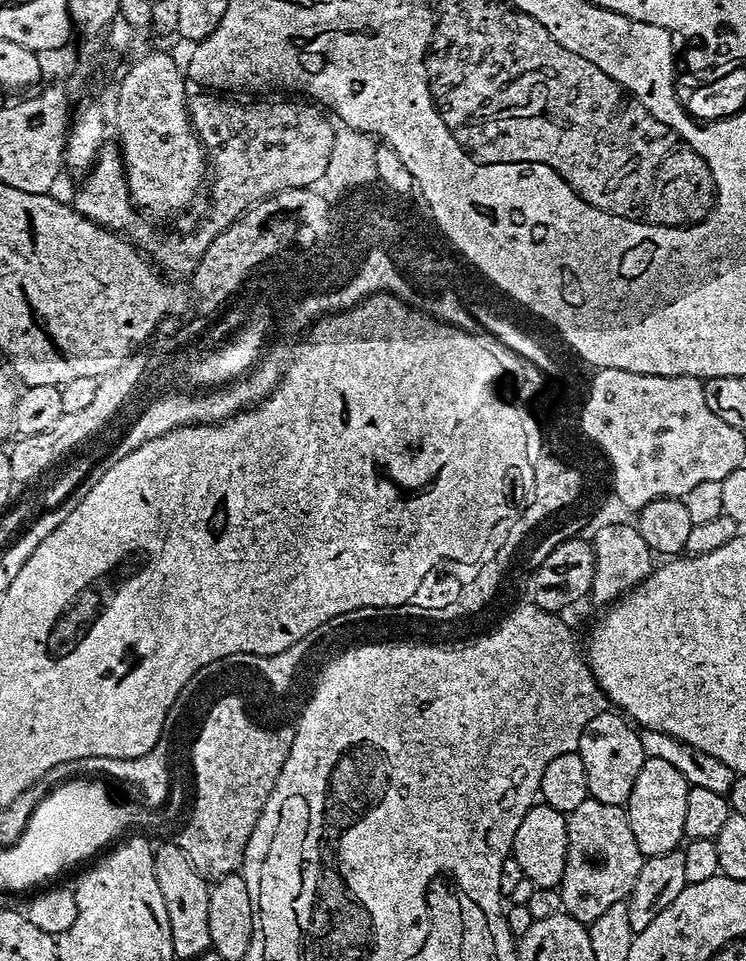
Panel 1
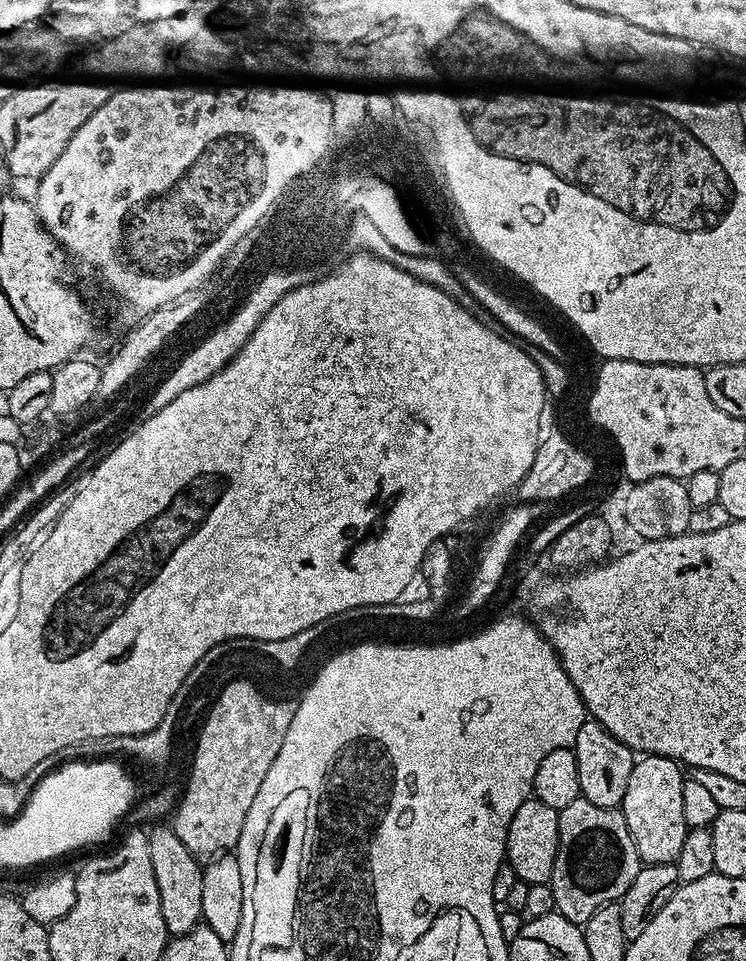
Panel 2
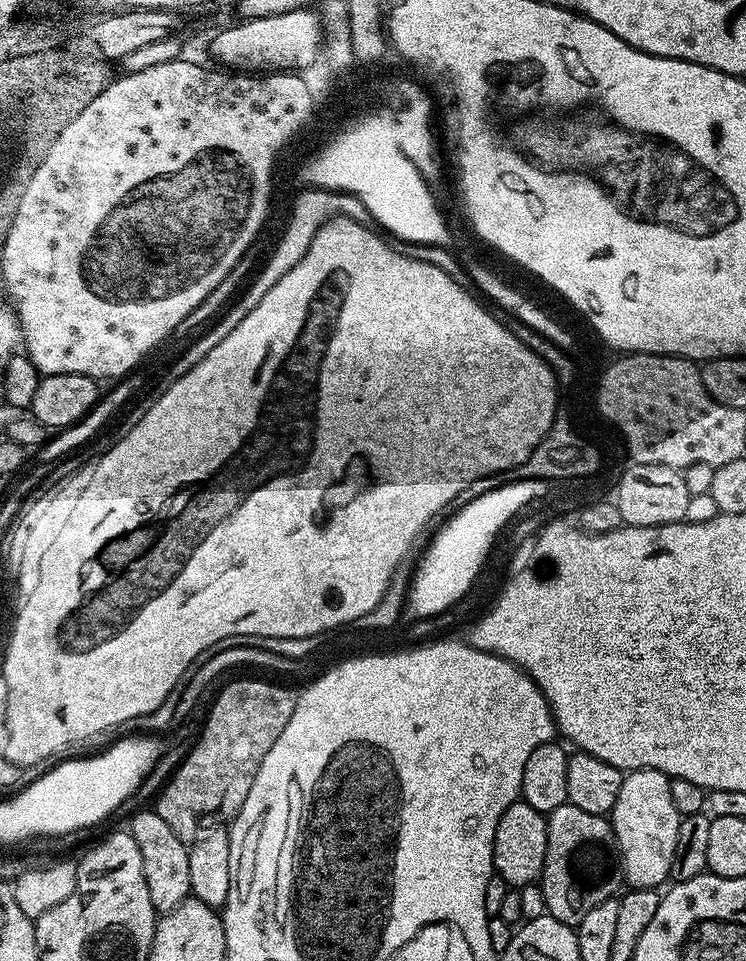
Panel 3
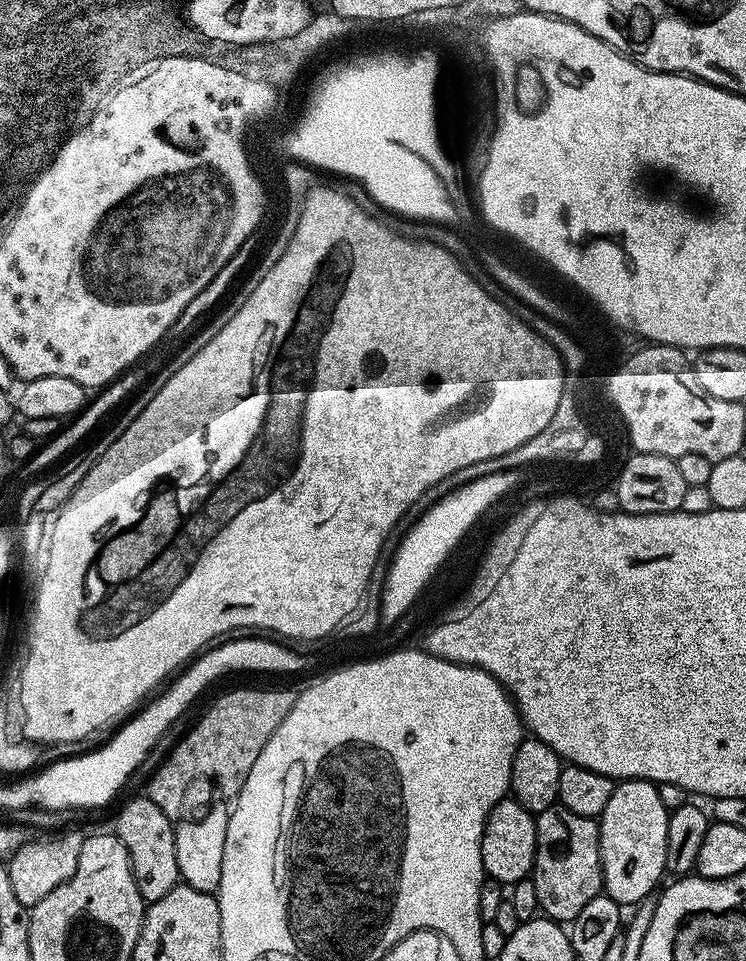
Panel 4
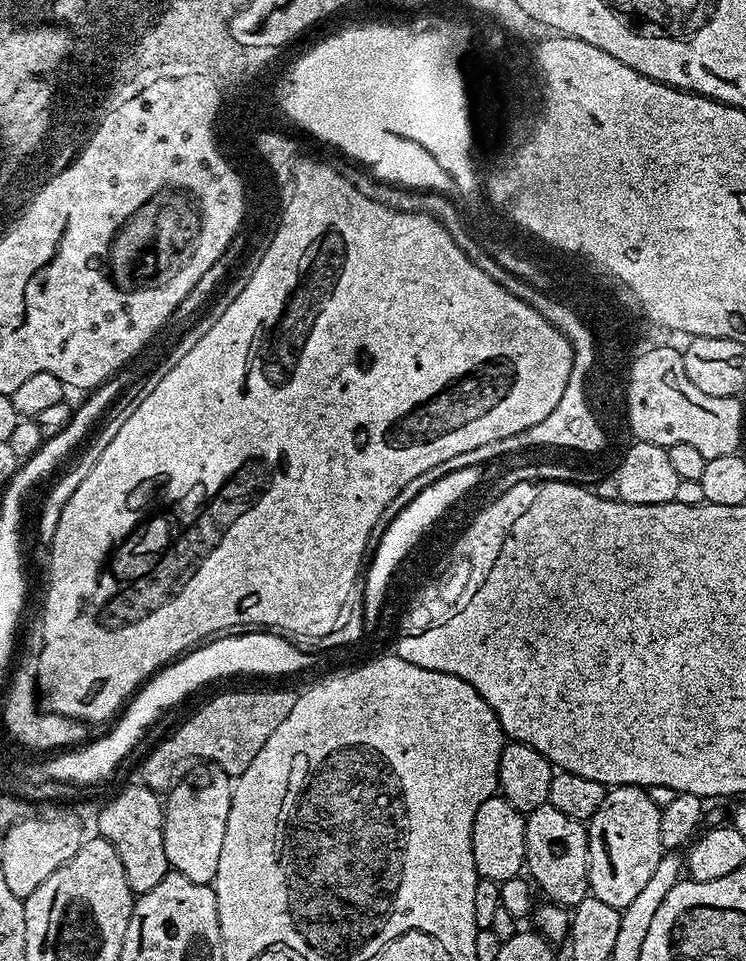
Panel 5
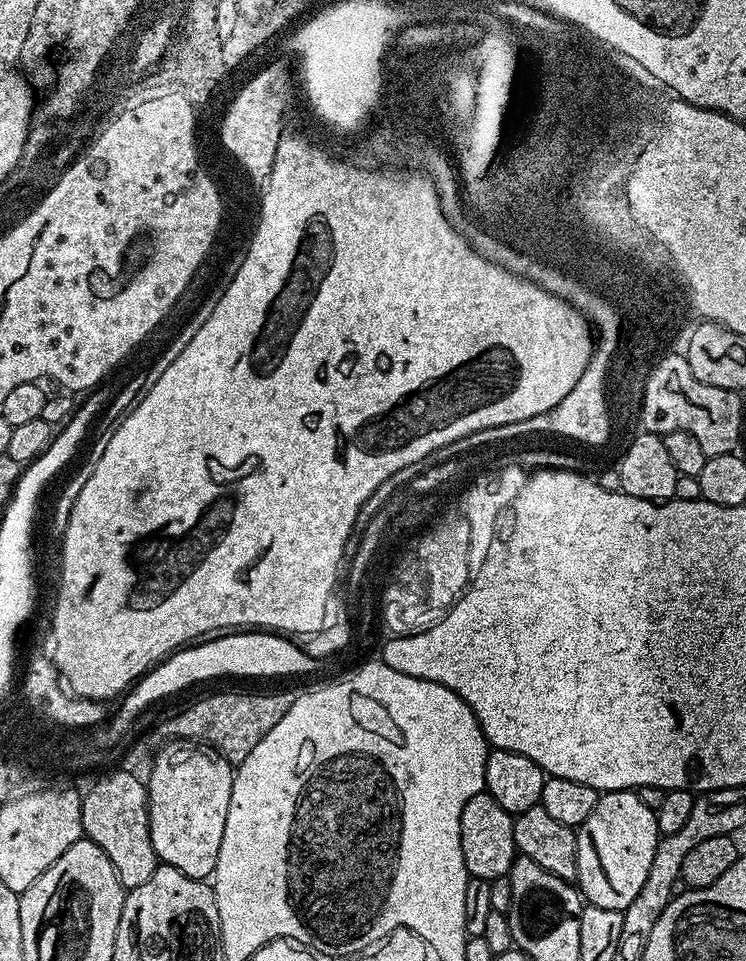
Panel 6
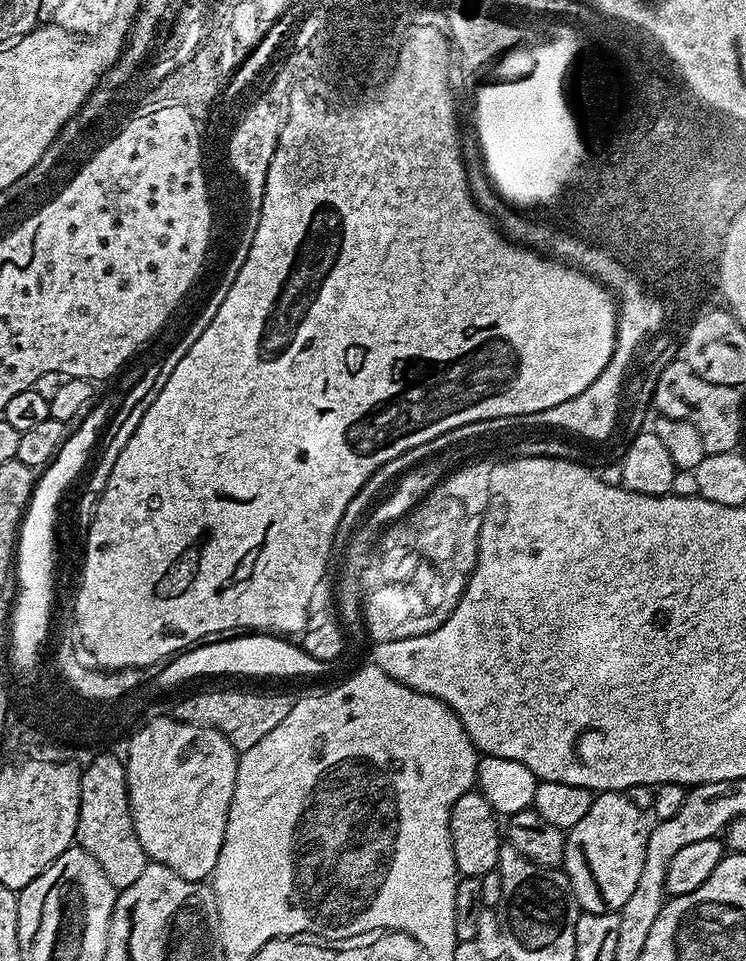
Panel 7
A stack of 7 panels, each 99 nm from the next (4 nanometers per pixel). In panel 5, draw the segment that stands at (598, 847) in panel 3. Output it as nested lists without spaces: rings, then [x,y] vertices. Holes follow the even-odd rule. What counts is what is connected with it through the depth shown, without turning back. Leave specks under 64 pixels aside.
[[[550,803],[538,806],[527,813],[526,826],[526,872],[531,883],[545,892],[553,904],[563,905],[571,910],[590,894],[588,887],[588,830],[583,820],[570,818],[562,810],[554,810]]]

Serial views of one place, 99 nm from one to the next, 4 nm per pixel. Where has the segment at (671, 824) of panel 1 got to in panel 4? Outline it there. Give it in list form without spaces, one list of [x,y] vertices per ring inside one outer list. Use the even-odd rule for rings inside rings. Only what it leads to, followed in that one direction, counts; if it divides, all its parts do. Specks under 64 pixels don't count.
[[[622,780],[613,787],[610,802],[606,802],[598,823],[604,892],[617,904],[639,905],[661,887],[660,879],[666,876],[669,813],[670,809],[662,806],[659,787],[651,780]]]

